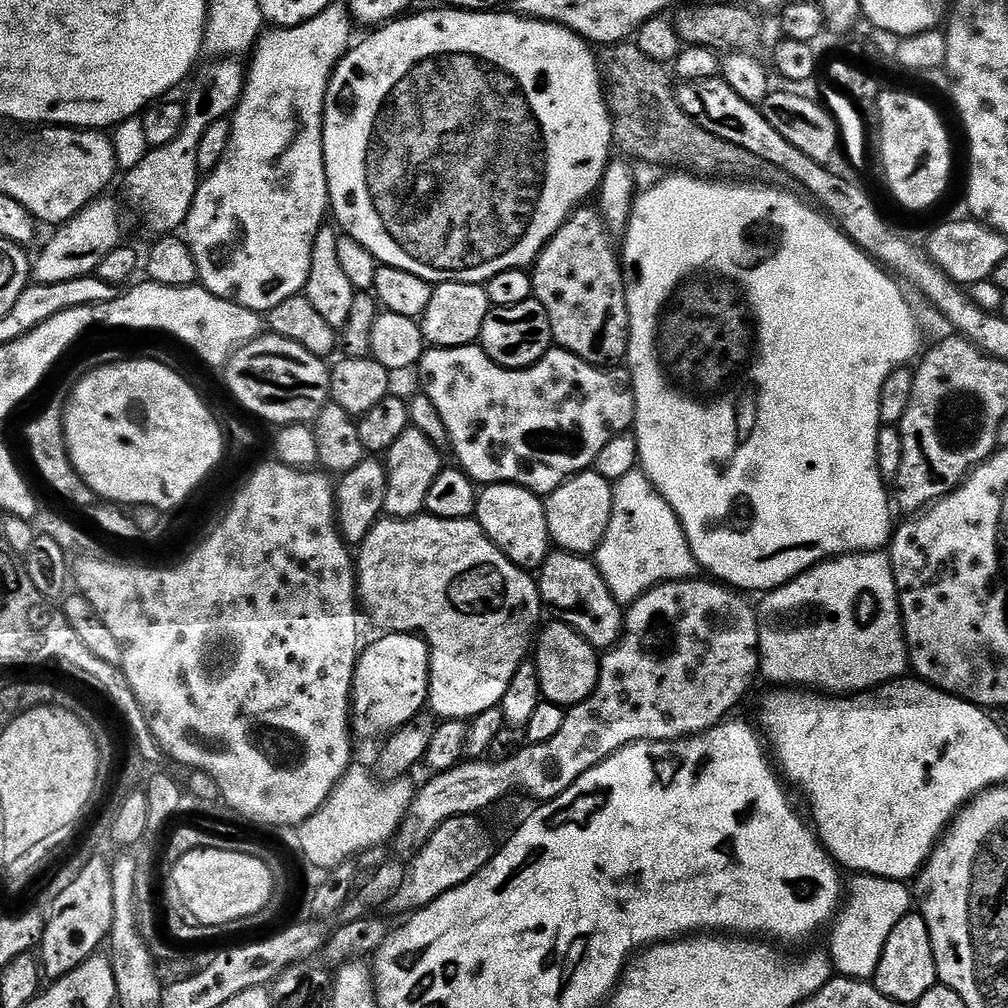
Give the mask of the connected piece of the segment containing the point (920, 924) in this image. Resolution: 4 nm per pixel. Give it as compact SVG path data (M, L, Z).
M909 914L894 926L890 938L886 938L886 950L882 950L882 962L878 962L874 983L886 998L897 1000L902 1006L916 1006L923 995L938 984L932 939L923 916Z

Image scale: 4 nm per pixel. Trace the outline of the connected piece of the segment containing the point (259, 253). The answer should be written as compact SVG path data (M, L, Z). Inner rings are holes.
M333 2L326 10L322 10L322 14L310 18L305 24L299 24L293 28L273 27L271 30L265 31L255 41L254 51L250 56L252 58L252 68L250 64L246 72L244 97L240 99L240 104L231 117L232 137L230 138L230 146L226 150L222 162L218 162L216 169L207 173L201 179L200 186L196 190L196 197L190 206L188 217L185 218L182 229L190 250L194 254L199 283L218 298L226 298L238 306L246 306L250 310L266 314L274 306L278 306L278 302L286 302L286 298L301 295L308 284L314 238L321 228L325 227L324 215L327 217L330 212L328 179L326 178L326 166L324 165L324 96L328 93L328 82L332 73L336 70L336 65L339 64L344 53L349 51L350 45L353 43L352 28L354 29L354 21L352 13L348 11L347 3Z

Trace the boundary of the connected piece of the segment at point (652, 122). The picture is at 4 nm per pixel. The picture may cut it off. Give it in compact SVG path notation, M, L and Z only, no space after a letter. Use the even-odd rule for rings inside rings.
M621 42L605 47L603 52L602 80L606 85L606 99L612 114L612 142L619 151L621 148L625 152L625 157L633 156L628 158L633 161L645 160L648 164L685 160L696 167L693 169L708 174L715 173L712 171L723 164L745 159L746 154L742 149L710 134L710 130L706 130L694 118L690 118L686 110L682 110L669 69L646 58L636 43Z

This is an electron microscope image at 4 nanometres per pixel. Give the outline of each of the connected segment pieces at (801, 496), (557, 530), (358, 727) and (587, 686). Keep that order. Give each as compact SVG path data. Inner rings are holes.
M700 174L692 175L696 176L668 176L665 180L658 181L653 188L648 188L645 192L643 189L633 203L632 217L628 220L628 227L622 236L624 239L622 264L626 269L626 291L628 293L626 365L628 364L629 370L632 371L630 387L632 395L636 398L634 435L640 451L639 467L662 494L662 498L666 498L666 502L672 507L676 517L680 519L680 525L686 534L688 545L694 554L697 565L703 571L705 568L708 571L705 573L709 577L715 578L733 589L764 594L773 588L781 588L783 584L791 582L794 577L800 576L807 568L813 568L815 564L820 564L824 560L837 556L849 556L851 552L878 552L889 547L894 535L894 523L892 524L892 508L888 505L888 492L884 489L886 481L883 474L880 473L880 429L882 427L880 399L882 398L882 386L886 386L886 380L890 378L890 374L911 365L913 363L911 360L915 361L921 355L920 324L916 321L916 316L912 313L912 308L908 305L903 290L895 284L897 281L867 252L863 252L849 236L844 235L843 231L827 215L817 211L811 203L803 204L794 193L787 192L784 188L771 188L768 184L727 184L724 180L712 180L716 178L705 178Z
M594 470L571 476L558 490L547 493L544 500L546 522L552 535L553 545L559 551L571 552L574 556L591 557L599 548L614 510L612 497L613 481L599 476Z
M393 632L391 634L381 635L381 640L376 640L372 645L365 647L361 651L356 661L356 673L352 679L352 714L350 717L350 723L352 725L352 734L357 741L360 740L379 740L383 741L385 738L392 736L400 730L401 727L408 724L416 715L425 711L428 704L428 676L432 673L432 659L428 653L428 644L423 638L415 634L405 634L402 632Z
M563 622L555 623L545 623L534 644L534 663L540 679L540 694L545 701L561 706L580 704L596 691L596 683L600 681L601 657L598 649L582 634L578 634L578 630Z

